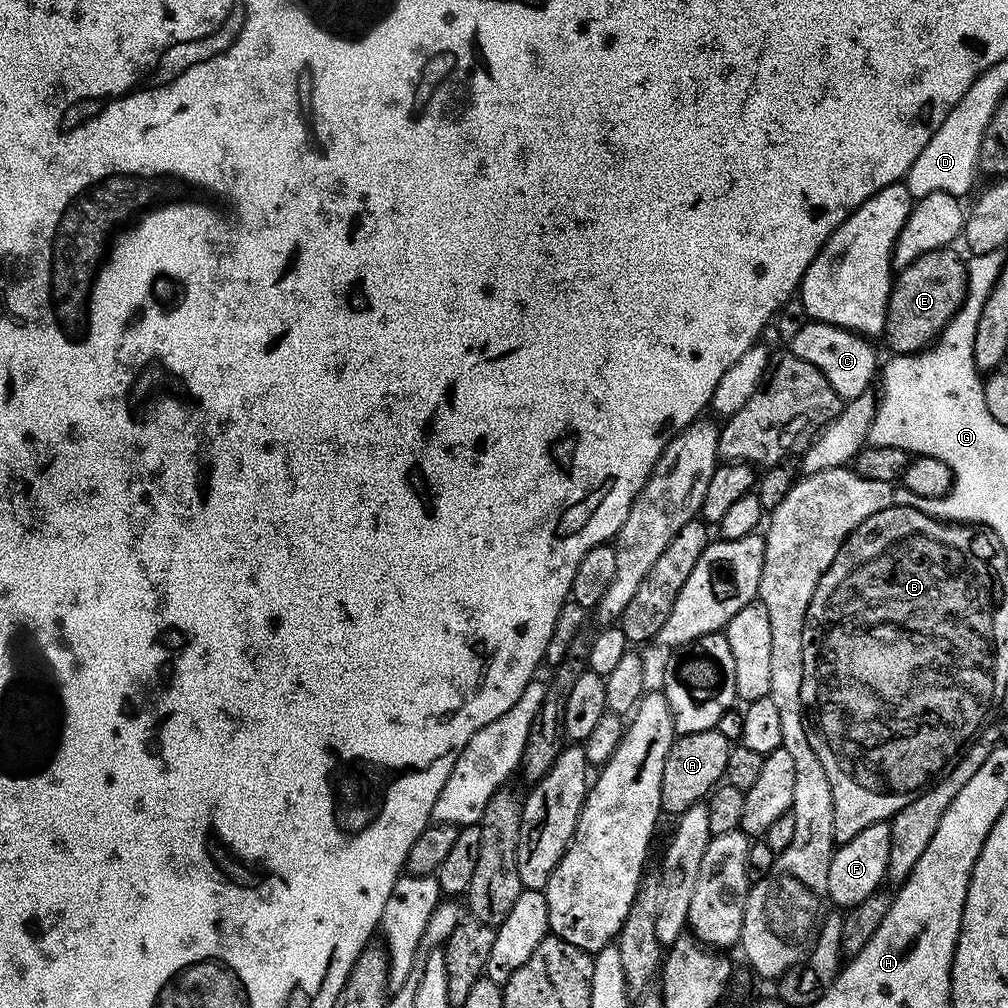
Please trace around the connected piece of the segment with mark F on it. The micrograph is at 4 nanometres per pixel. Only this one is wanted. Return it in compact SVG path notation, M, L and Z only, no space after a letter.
M868 822L855 832L849 840L843 841L833 851L828 879L828 900L837 909L849 910L864 899L877 895L879 884L885 883L890 862L892 825L888 822Z

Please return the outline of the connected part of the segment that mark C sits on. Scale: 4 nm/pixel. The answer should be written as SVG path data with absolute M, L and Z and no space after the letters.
M808 320L792 336L790 351L802 362L810 362L810 366L822 370L826 382L834 386L834 394L847 402L858 398L858 394L866 394L873 387L872 379L877 379L878 364L876 368L876 348L871 339L865 338L859 332L851 332L826 322Z

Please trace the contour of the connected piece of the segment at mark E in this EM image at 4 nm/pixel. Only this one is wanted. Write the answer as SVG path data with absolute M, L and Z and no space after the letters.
M952 246L932 250L895 273L883 334L883 339L888 340L889 353L911 356L923 352L964 305L968 293L968 266L965 257L960 257L956 250Z

